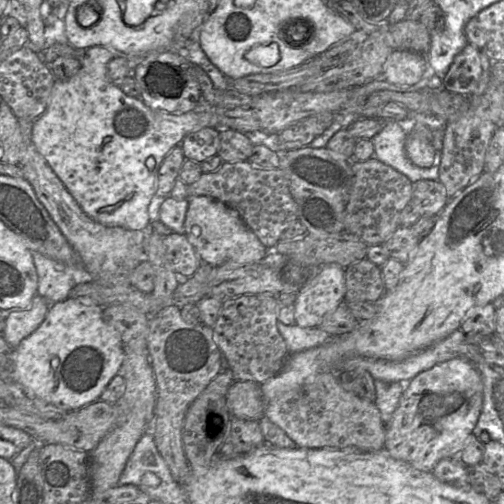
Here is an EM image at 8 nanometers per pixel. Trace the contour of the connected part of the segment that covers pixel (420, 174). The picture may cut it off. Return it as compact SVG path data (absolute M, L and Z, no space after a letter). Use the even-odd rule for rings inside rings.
M387 120L384 128L372 138L374 156L382 163L394 168L405 175L412 183L419 180L439 179L439 154L438 160L430 168L414 165L406 155L406 131L393 120Z

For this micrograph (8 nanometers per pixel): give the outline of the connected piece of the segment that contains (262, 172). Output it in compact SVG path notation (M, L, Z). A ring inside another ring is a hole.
M247 160L223 162L217 170L202 173L188 186L188 197L193 196L210 196L235 209L267 248L275 247L283 231L298 219L298 206L284 172L279 168L258 168Z

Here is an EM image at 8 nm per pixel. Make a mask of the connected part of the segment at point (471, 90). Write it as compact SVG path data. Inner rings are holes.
M468 43L449 67L443 88L461 95L483 94L491 79L492 63L476 46Z

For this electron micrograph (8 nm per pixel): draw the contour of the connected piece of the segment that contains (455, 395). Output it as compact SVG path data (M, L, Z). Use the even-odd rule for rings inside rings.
M454 358L419 373L404 386L398 407L385 426L384 449L394 459L406 462L423 472L432 472L443 458L459 457L481 413L483 389L479 371L464 358Z

